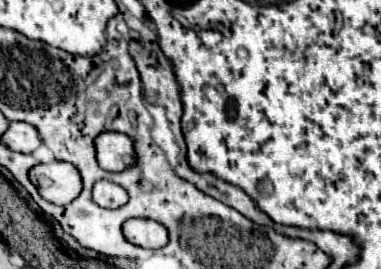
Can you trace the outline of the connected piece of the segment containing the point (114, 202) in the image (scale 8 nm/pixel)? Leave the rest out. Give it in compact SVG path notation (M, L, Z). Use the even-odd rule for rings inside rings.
M97 181L93 187L93 201L105 209L123 207L129 201L127 191L111 181Z

